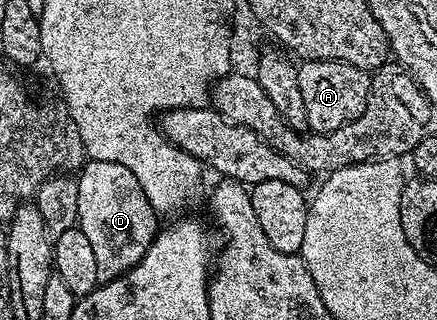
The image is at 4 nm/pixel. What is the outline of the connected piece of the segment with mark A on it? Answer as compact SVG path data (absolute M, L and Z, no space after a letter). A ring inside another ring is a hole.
M311 59L297 68L301 96L311 132L331 135L358 119L364 113L370 96L371 76L363 68L353 67L335 59Z

